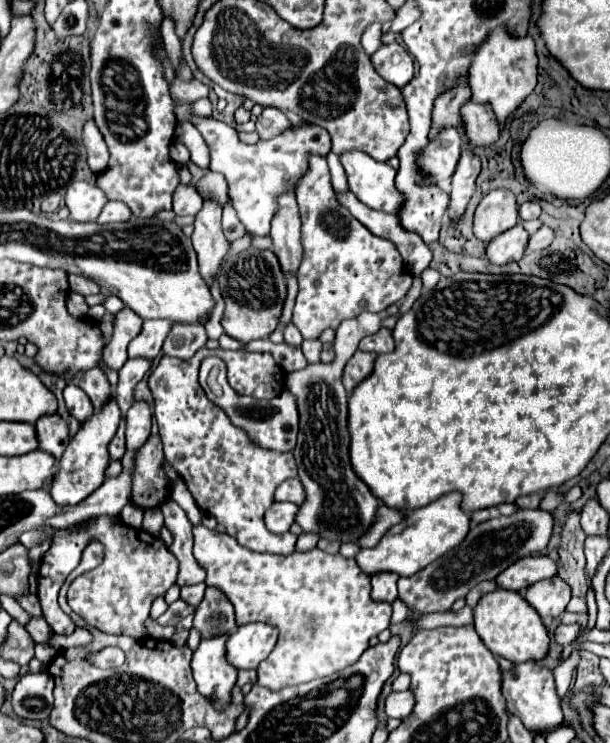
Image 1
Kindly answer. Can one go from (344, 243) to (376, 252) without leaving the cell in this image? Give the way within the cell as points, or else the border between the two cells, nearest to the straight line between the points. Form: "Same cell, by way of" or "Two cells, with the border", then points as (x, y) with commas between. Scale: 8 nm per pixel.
Same cell, by way of (360, 253)

